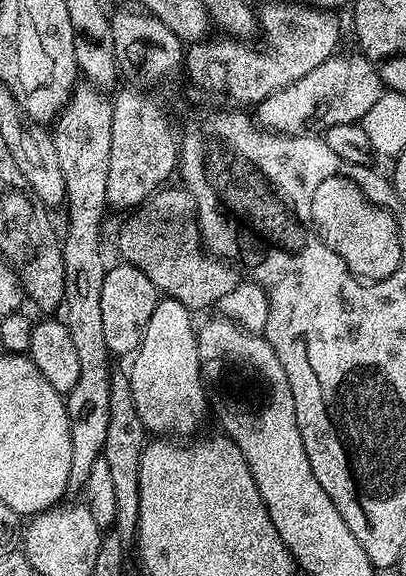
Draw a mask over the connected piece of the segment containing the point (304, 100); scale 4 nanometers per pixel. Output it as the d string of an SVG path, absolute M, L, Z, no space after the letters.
M336 53L300 80L270 93L254 107L257 124L278 135L324 133L332 126L359 124L386 88L377 64L365 59L363 54L355 54Z

